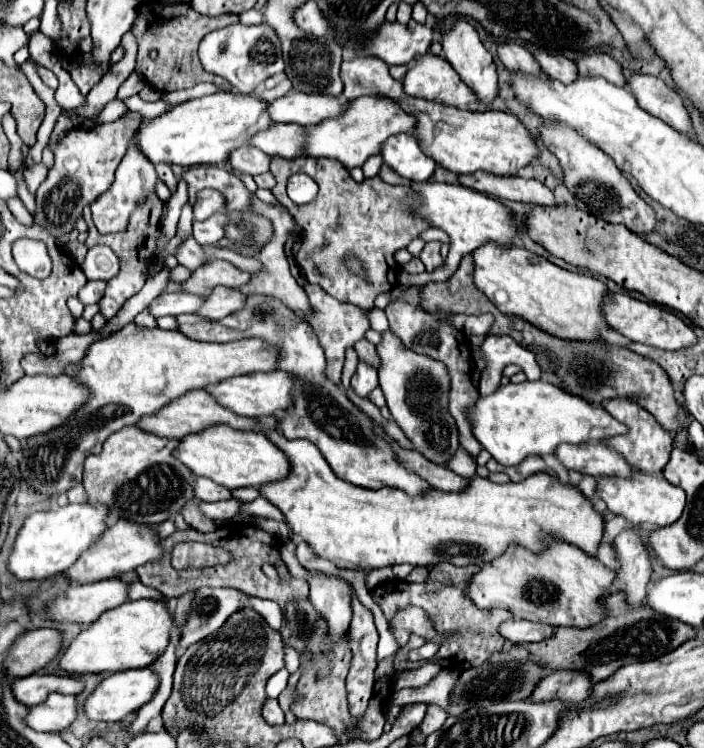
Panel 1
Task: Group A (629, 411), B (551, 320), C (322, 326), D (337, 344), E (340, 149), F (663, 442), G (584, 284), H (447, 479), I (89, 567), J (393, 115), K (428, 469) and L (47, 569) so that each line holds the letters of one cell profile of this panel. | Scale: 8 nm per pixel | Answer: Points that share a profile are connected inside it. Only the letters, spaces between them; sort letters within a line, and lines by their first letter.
A F
B G
C D
E J
H K
I
L

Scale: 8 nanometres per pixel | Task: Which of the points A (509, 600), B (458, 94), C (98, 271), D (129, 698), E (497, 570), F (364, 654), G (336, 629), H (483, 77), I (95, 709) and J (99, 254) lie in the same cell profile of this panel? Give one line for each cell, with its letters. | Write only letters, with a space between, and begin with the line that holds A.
A E
B
C J
D I
F
G
H

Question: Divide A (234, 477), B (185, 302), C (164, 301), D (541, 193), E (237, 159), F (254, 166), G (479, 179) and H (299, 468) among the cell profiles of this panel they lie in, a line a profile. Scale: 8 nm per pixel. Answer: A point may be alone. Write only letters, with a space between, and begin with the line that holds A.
A
B C
D G
E F
H

